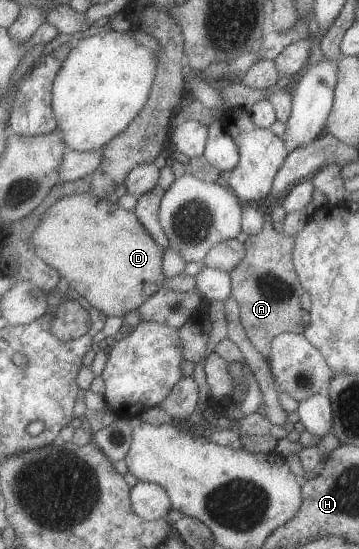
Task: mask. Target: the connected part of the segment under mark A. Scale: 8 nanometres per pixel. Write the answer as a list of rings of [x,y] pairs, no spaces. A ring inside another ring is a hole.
[[[310,210],[289,212],[283,218],[282,232],[277,232],[266,218],[263,227],[254,234],[248,235],[244,245],[244,256],[241,263],[230,274],[232,294],[241,302],[240,321],[251,345],[264,357],[268,358],[270,343],[280,333],[291,332],[302,334],[304,325],[301,322],[301,283],[292,265],[293,241],[297,231],[304,225]]]

